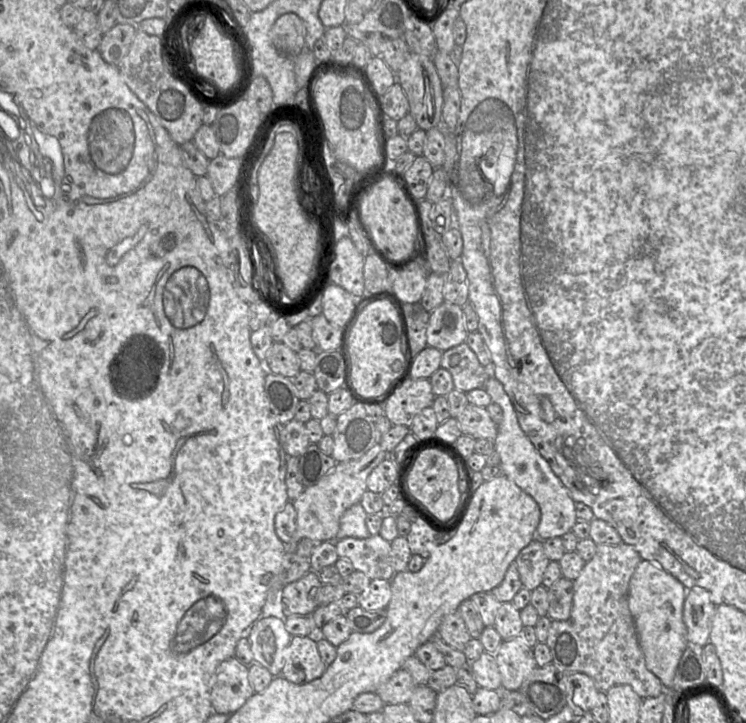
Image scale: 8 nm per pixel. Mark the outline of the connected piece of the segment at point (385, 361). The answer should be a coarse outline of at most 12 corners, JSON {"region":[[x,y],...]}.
{"region":[[382,299],[350,330],[351,381],[377,396],[406,369],[405,319]]}

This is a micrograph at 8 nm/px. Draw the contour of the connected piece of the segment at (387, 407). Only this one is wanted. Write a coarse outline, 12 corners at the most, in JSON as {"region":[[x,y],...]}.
{"region":[[410,379],[383,406],[392,425],[410,426],[436,396]]}

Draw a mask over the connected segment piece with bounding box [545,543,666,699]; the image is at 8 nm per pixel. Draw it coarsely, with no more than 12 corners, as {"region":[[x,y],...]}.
{"region":[[597,545],[569,619],[545,643],[561,671],[602,692],[666,688],[646,667],[628,608],[641,560]]}

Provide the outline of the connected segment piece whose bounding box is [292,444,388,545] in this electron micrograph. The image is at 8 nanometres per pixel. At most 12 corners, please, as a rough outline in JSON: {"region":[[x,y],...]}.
{"region":[[387,453],[337,463],[294,501],[296,541],[334,541]]}

